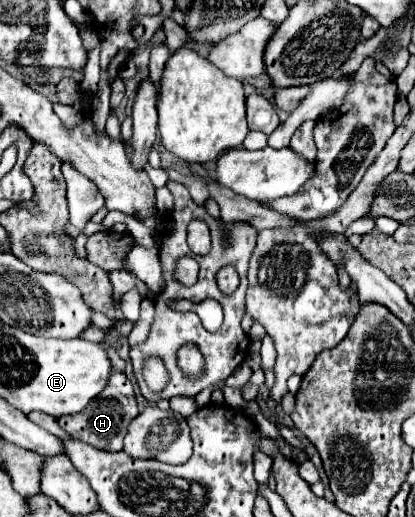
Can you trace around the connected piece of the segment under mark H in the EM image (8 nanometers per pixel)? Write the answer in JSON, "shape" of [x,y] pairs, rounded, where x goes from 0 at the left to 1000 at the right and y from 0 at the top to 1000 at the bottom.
{"shape":[[[267,716],[258,747],[248,750],[248,758],[234,770],[224,770],[210,781],[205,793],[171,801],[171,805],[147,805],[137,816],[171,847],[210,855],[239,870],[287,874],[287,870],[296,870],[296,847],[306,839],[306,824],[316,820],[316,812],[330,801],[335,801],[335,793],[330,793],[330,770],[320,758],[320,743],[311,739],[311,731],[296,720]]]}

